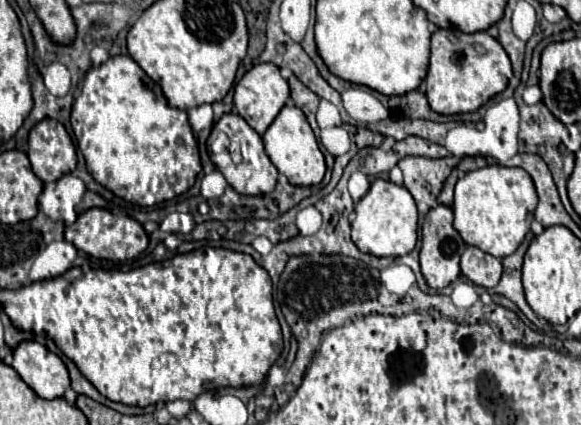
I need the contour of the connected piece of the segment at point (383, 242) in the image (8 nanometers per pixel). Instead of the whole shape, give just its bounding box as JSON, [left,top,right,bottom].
[352,178,418,256]

